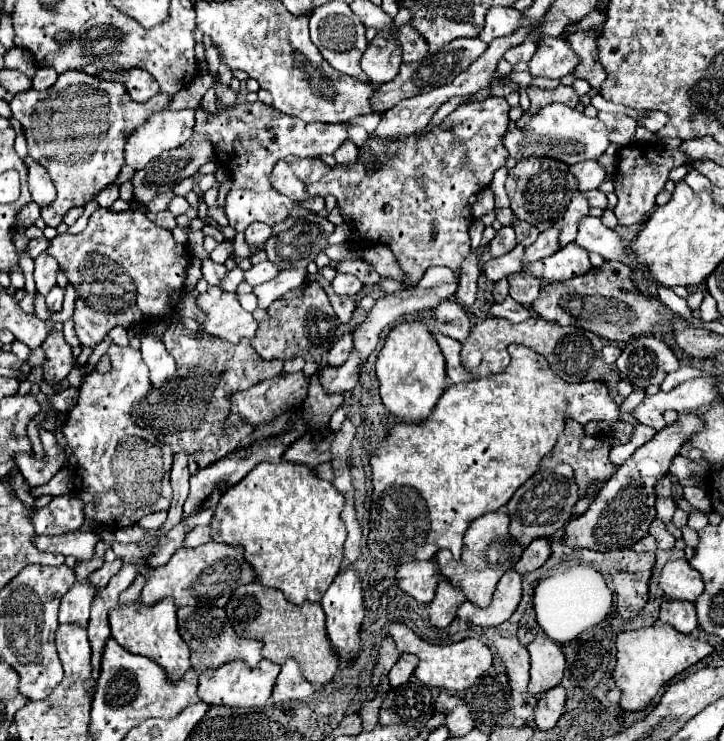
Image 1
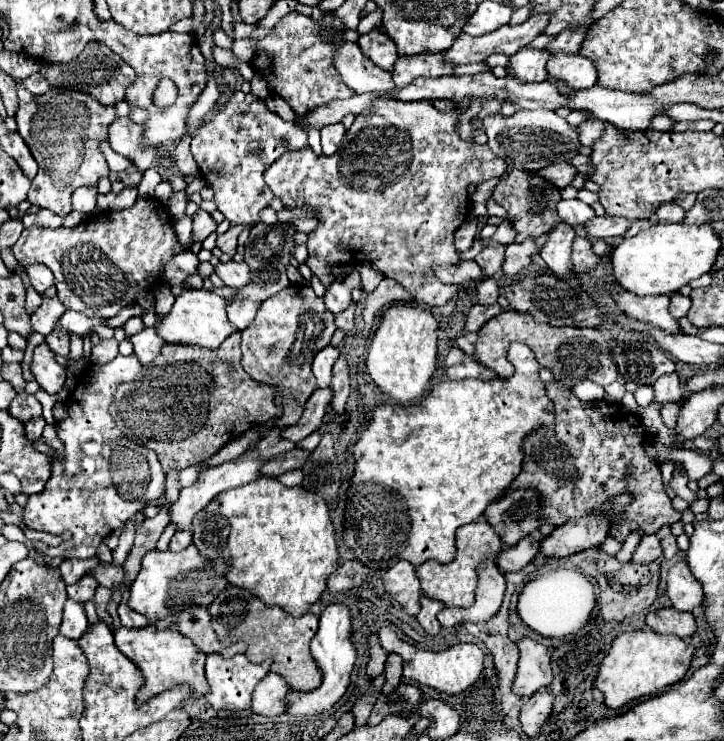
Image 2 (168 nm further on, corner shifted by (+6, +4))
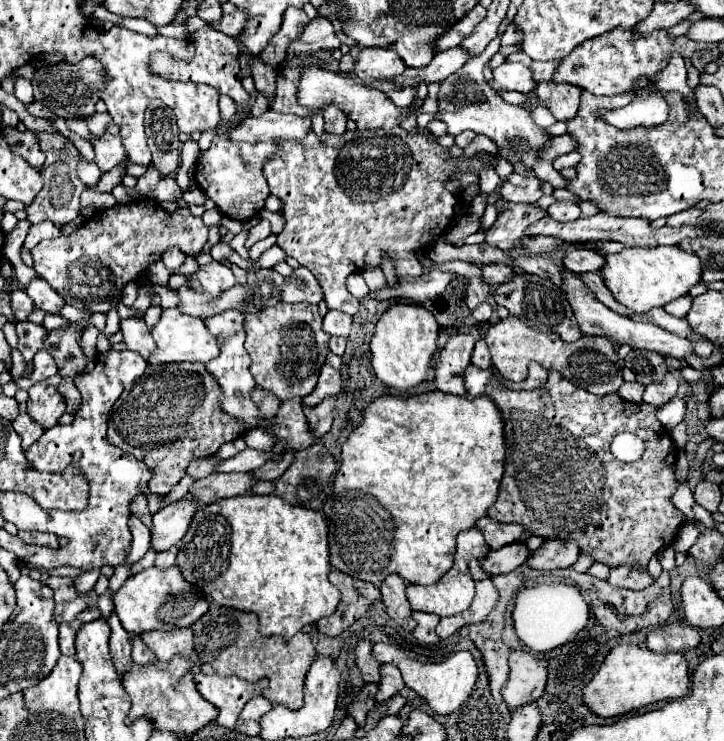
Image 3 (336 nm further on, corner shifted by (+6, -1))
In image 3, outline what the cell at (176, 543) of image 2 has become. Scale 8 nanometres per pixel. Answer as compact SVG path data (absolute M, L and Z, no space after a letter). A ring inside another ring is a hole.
M171 547L169 551L161 551L161 553L157 553L155 567L157 567L157 569L173 567L173 565L175 565L175 557L177 557L177 547Z

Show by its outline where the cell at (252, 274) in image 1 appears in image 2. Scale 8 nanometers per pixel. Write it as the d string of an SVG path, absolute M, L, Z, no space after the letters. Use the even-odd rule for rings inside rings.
M235 260L219 262L215 266L215 272L221 276L221 280L227 286L233 286L233 288L241 288L253 280L253 272L251 272L249 264L245 264L245 262L235 262Z

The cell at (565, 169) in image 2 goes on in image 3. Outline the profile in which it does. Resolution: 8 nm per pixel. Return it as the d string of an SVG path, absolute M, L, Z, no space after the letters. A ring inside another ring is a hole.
M509 175L505 185L499 187L499 197L507 203L535 203L543 195L551 195L553 187L537 177Z

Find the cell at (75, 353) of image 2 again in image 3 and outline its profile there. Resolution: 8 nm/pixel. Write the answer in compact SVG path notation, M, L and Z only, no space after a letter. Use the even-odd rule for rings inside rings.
M63 379L57 389L59 389L59 395L67 403L67 413L73 413L75 415L79 411L79 405L81 405L81 395L79 395L75 383L71 379Z

